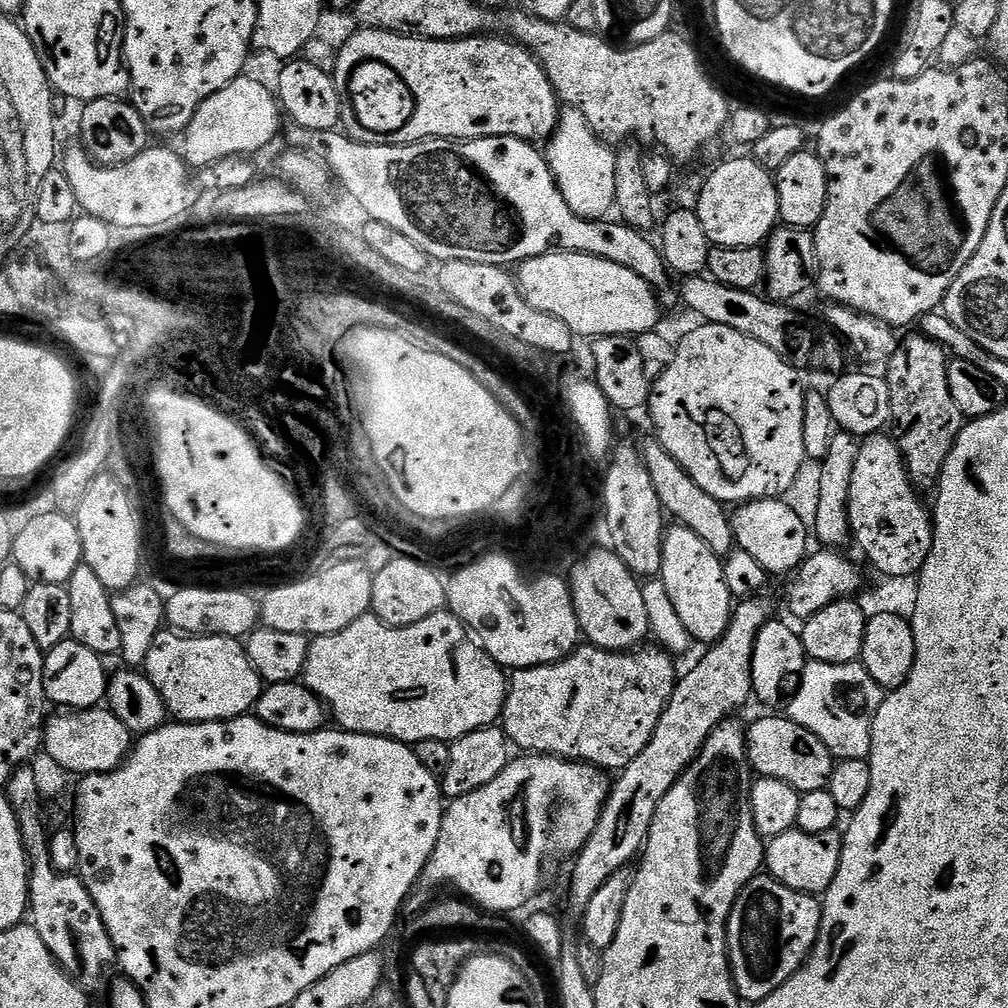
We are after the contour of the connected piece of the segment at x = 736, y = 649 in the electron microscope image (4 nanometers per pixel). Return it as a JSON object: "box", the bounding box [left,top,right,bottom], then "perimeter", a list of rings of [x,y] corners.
{"box":[568,598,774,914],"perimeter":[[[749,598],[733,607],[732,621],[723,638],[711,645],[705,651],[708,653],[685,676],[683,673],[677,679],[674,694],[662,718],[658,718],[658,726],[650,742],[646,742],[646,750],[642,750],[634,762],[619,769],[617,776],[620,777],[611,785],[598,826],[594,826],[594,834],[590,834],[586,846],[575,857],[576,865],[568,880],[568,904],[576,914],[583,914],[594,894],[643,853],[658,802],[666,798],[674,782],[678,782],[680,775],[696,761],[706,738],[714,734],[717,726],[735,717],[736,711],[748,699],[753,699],[752,659],[756,639],[762,626],[774,616],[771,602],[764,599]]]}

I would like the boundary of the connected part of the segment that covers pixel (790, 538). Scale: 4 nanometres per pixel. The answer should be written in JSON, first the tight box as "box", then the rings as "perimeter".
{"box":[731,498,810,577],"perimeter":[[[777,498],[775,500],[750,500],[747,504],[741,504],[731,513],[732,533],[736,539],[735,547],[741,552],[754,557],[758,566],[773,577],[784,576],[795,573],[800,565],[804,563],[809,555],[808,536],[810,540],[810,528],[804,525],[804,520],[787,504],[787,499]]]}

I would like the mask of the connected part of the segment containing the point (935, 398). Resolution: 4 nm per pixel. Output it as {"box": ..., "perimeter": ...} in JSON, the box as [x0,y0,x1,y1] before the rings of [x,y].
{"box":[886,334,966,493],"perimeter":[[[915,334],[916,336],[908,336],[899,341],[896,353],[886,361],[886,379],[890,386],[890,406],[892,407],[892,418],[890,421],[891,427],[896,427],[894,431],[894,439],[898,450],[902,454],[904,459],[904,465],[908,471],[909,478],[912,479],[912,483],[916,485],[917,489],[921,493],[931,493],[935,489],[936,485],[940,482],[940,475],[942,474],[942,466],[946,466],[946,458],[950,454],[950,450],[954,446],[954,442],[958,438],[958,434],[964,429],[966,423],[966,417],[962,414],[962,410],[958,410],[958,402],[954,402],[954,394],[950,394],[950,382],[948,381],[948,366],[950,363],[949,353],[938,342],[934,342],[931,338],[923,334]]]}

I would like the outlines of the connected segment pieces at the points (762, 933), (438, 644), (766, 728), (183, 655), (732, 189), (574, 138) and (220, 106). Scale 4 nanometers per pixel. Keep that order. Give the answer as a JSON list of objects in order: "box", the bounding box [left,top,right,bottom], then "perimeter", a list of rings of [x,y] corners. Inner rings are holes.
[{"box":[728,874,821,1001],"perimeter":[[[767,874],[755,876],[741,890],[728,919],[728,963],[732,965],[732,982],[741,1001],[765,1000],[801,968],[820,936],[821,907],[821,901],[815,895],[790,890]]]},{"box":[302,610,510,746],"perimeter":[[[445,610],[430,614],[430,618],[422,618],[422,622],[414,622],[414,626],[406,626],[405,628],[391,628],[382,623],[378,617],[369,614],[358,618],[354,622],[350,622],[350,626],[346,626],[334,634],[315,637],[310,643],[310,654],[306,654],[306,666],[304,667],[302,682],[324,703],[331,719],[333,716],[340,723],[337,725],[343,731],[357,732],[367,736],[385,736],[391,740],[415,746],[418,742],[426,742],[427,740],[446,740],[451,742],[462,738],[466,734],[470,734],[474,730],[493,727],[503,717],[504,703],[508,697],[510,680],[506,675],[505,669],[489,658],[487,652],[473,639],[462,621],[452,615],[451,612]]]},{"box":[746,714,834,794],"perimeter":[[[784,714],[764,716],[747,725],[746,735],[750,766],[757,777],[786,782],[786,786],[801,794],[828,787],[834,767],[832,751],[826,742],[822,742],[822,738],[818,738],[818,734],[810,734],[806,726],[798,726],[798,722],[788,719]]]},{"box":[142,630,262,724],"perimeter":[[[161,630],[142,668],[158,694],[162,694],[169,713],[186,724],[249,715],[262,691],[261,678],[250,662],[245,645],[231,636],[185,636],[175,630]]]},{"box":[694,160,780,248],"perimeter":[[[728,160],[720,164],[708,176],[700,197],[694,203],[694,211],[698,214],[698,222],[706,229],[706,238],[717,248],[758,248],[776,231],[780,220],[778,210],[778,190],[776,177],[767,172],[757,160]]]},{"box":[546,107,616,221],"perimeter":[[[565,107],[561,111],[556,131],[546,144],[546,159],[562,198],[566,198],[574,214],[595,221],[597,218],[607,217],[608,211],[610,213],[613,211],[616,203],[614,190],[616,152],[596,137],[579,108]]]},{"box":[182,74,282,170],"perimeter":[[[241,74],[230,86],[210,94],[190,119],[182,133],[185,164],[192,170],[203,170],[214,162],[231,156],[248,156],[260,152],[280,132],[282,109],[273,89],[260,80]]]}]

